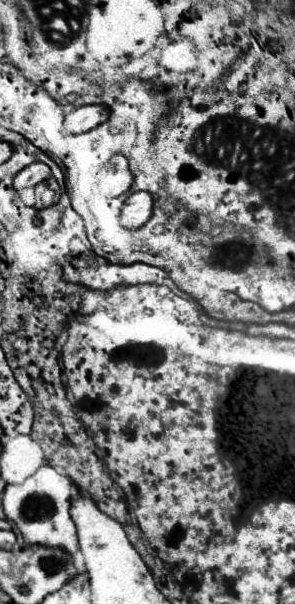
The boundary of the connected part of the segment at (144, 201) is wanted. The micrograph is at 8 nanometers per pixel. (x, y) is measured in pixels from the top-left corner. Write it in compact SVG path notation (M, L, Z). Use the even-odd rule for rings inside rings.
M133 192L121 210L121 224L125 228L143 226L153 214L153 196L149 192Z

